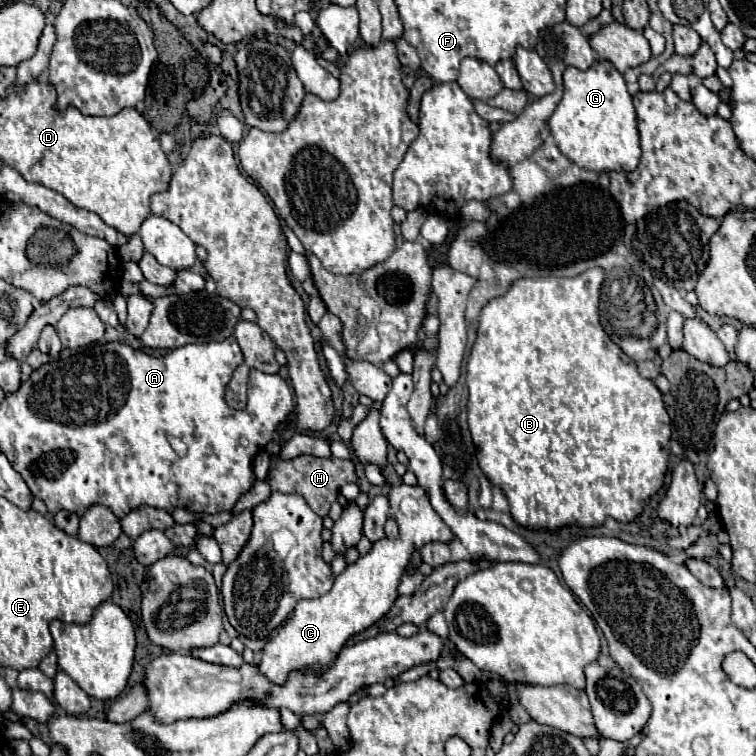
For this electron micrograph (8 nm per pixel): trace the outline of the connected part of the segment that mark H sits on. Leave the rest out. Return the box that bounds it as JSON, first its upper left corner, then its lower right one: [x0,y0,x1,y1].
[268,454,356,516]

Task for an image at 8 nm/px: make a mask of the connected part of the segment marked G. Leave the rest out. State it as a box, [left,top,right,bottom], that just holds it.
[548,62,642,172]

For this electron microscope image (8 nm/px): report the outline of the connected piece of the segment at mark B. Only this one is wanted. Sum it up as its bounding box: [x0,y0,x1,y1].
[466,268,670,530]

